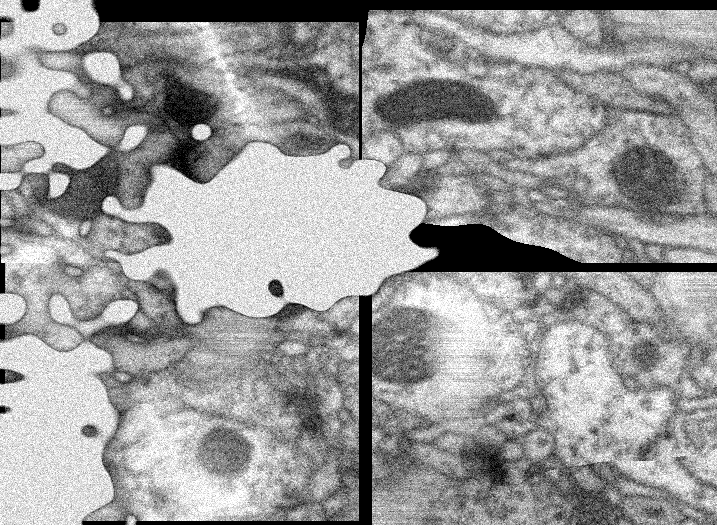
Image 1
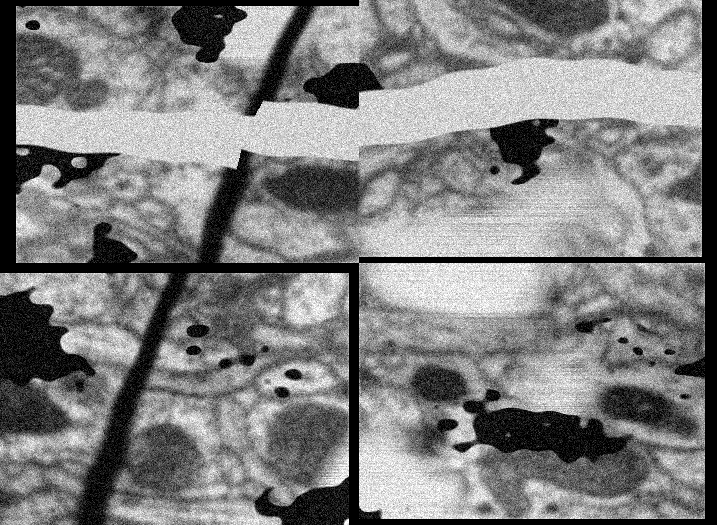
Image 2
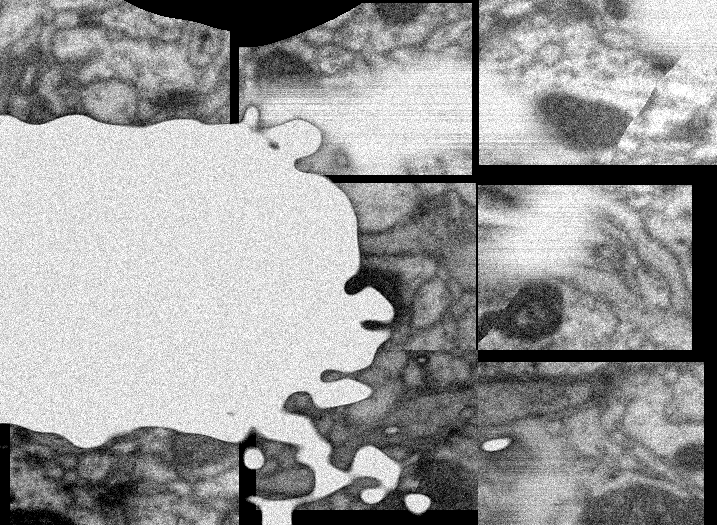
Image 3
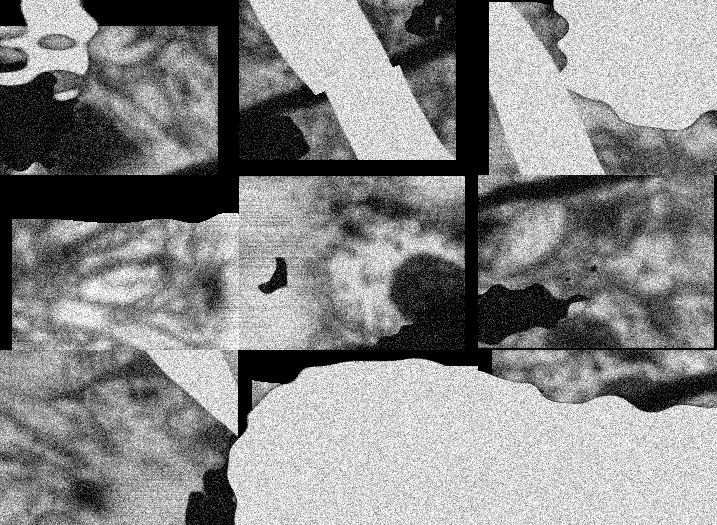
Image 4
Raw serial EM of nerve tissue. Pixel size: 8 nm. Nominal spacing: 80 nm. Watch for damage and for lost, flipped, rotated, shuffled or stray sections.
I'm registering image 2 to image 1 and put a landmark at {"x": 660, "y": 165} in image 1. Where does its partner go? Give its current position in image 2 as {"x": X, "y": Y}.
{"x": 177, "y": 447}

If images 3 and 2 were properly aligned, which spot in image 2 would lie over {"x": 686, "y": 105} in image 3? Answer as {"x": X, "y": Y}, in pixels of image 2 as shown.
{"x": 629, "y": 18}

